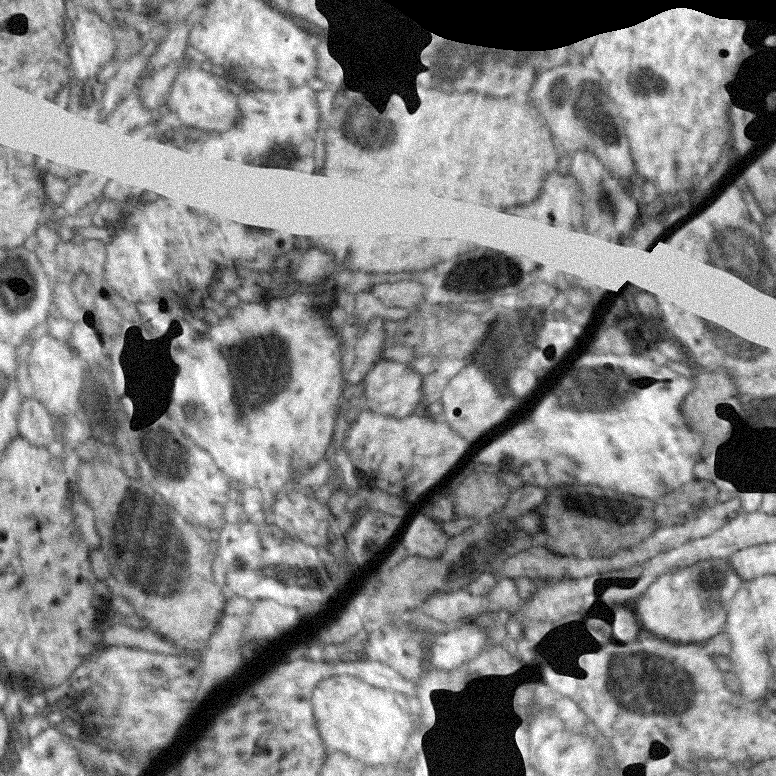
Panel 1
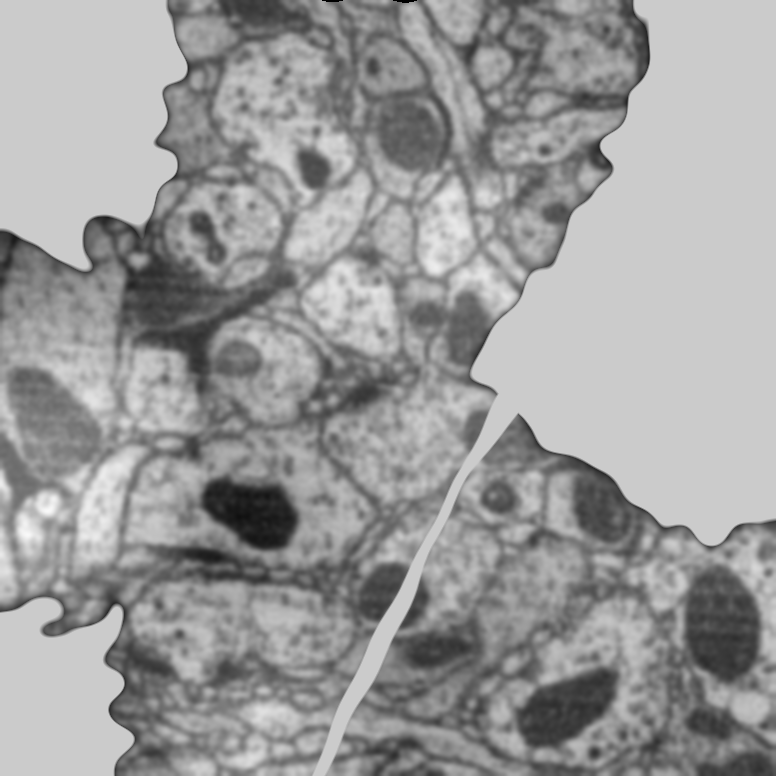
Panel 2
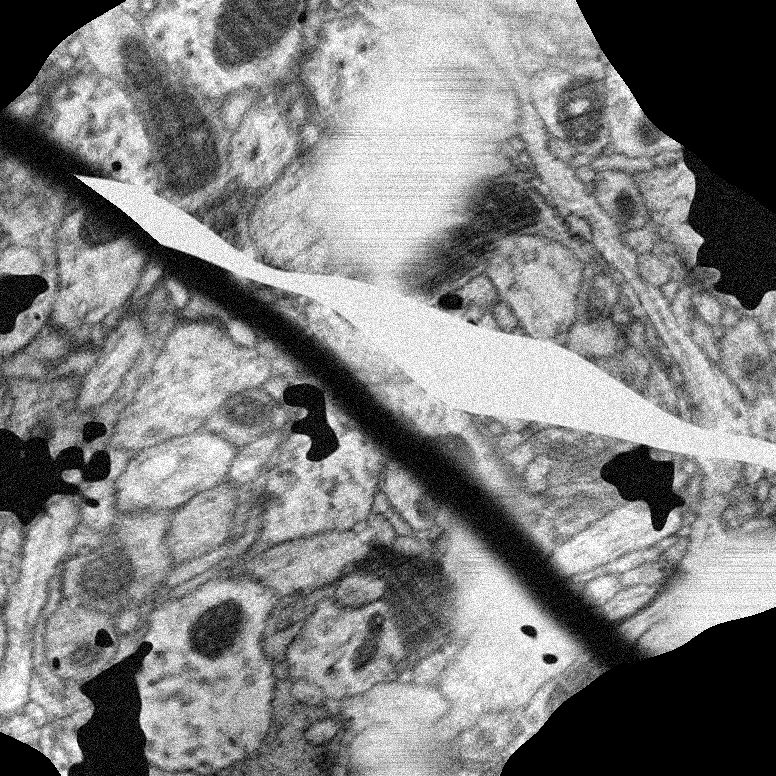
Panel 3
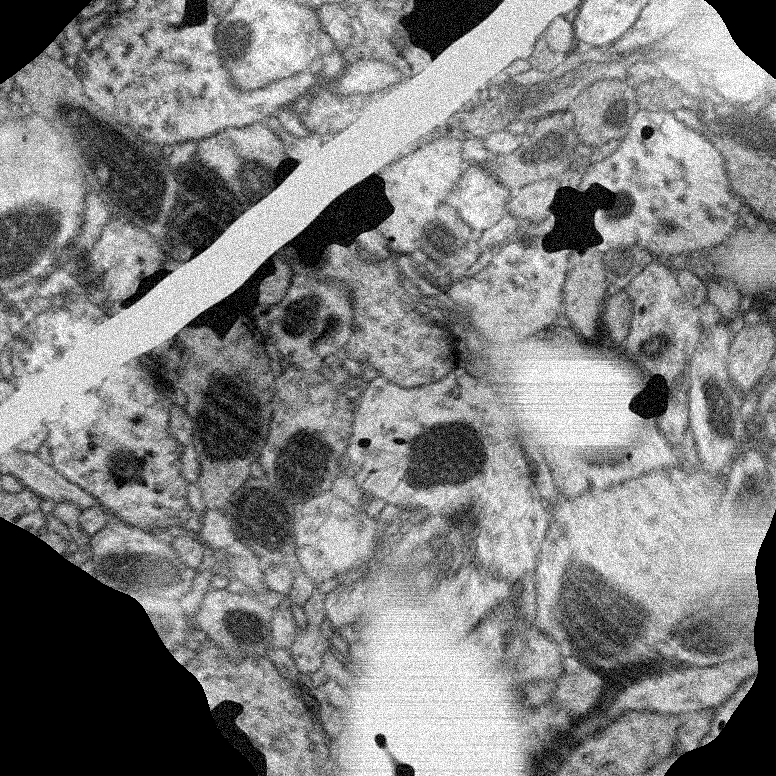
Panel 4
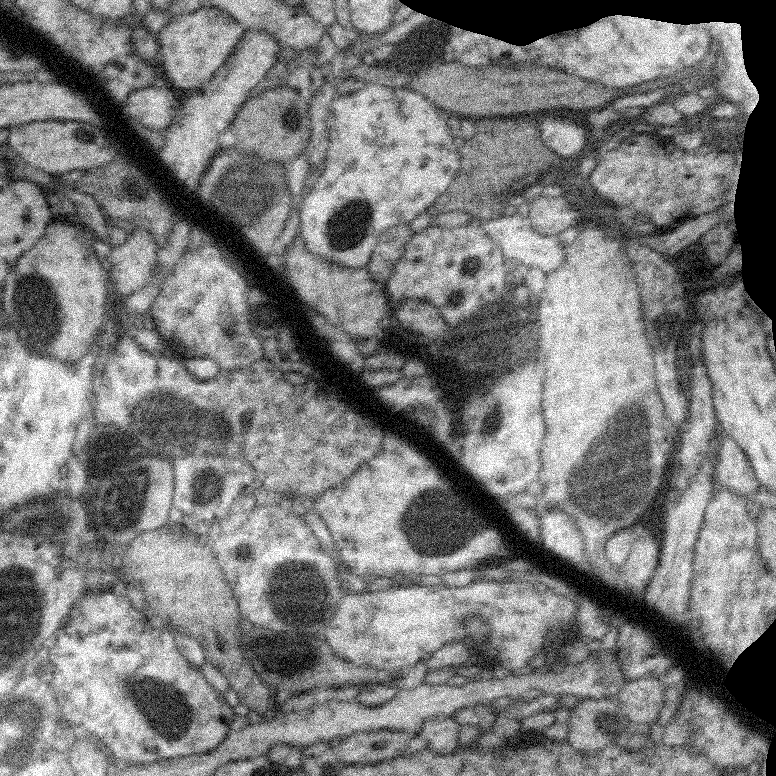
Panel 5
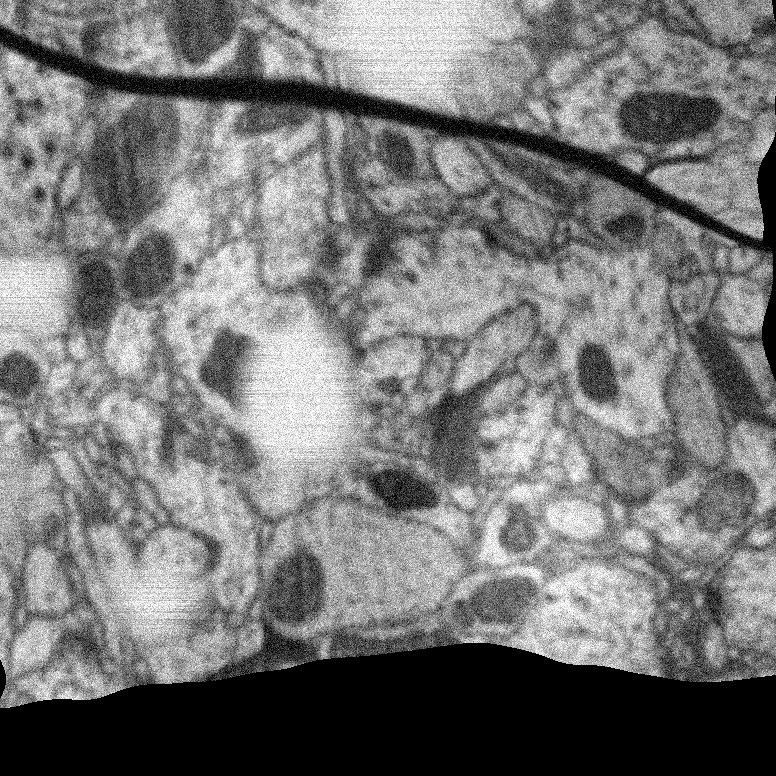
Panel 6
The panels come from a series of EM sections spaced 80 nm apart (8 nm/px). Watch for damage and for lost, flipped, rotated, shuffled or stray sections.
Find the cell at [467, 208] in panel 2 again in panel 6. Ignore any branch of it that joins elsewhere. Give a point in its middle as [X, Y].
[458, 166]

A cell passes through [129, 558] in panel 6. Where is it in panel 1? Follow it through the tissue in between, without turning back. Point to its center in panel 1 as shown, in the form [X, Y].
[154, 90]

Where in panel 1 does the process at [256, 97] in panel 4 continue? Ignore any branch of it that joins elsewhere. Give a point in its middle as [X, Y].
[254, 744]

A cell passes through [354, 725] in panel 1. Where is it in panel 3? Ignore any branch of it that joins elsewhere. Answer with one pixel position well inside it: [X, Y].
[104, 248]

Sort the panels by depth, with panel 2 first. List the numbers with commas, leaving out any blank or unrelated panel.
2, 5, 3, 4, 6, 1

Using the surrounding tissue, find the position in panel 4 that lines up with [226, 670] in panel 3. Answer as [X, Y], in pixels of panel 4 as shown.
[653, 215]

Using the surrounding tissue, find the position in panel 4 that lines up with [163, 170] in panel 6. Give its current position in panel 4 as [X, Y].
[261, 398]

